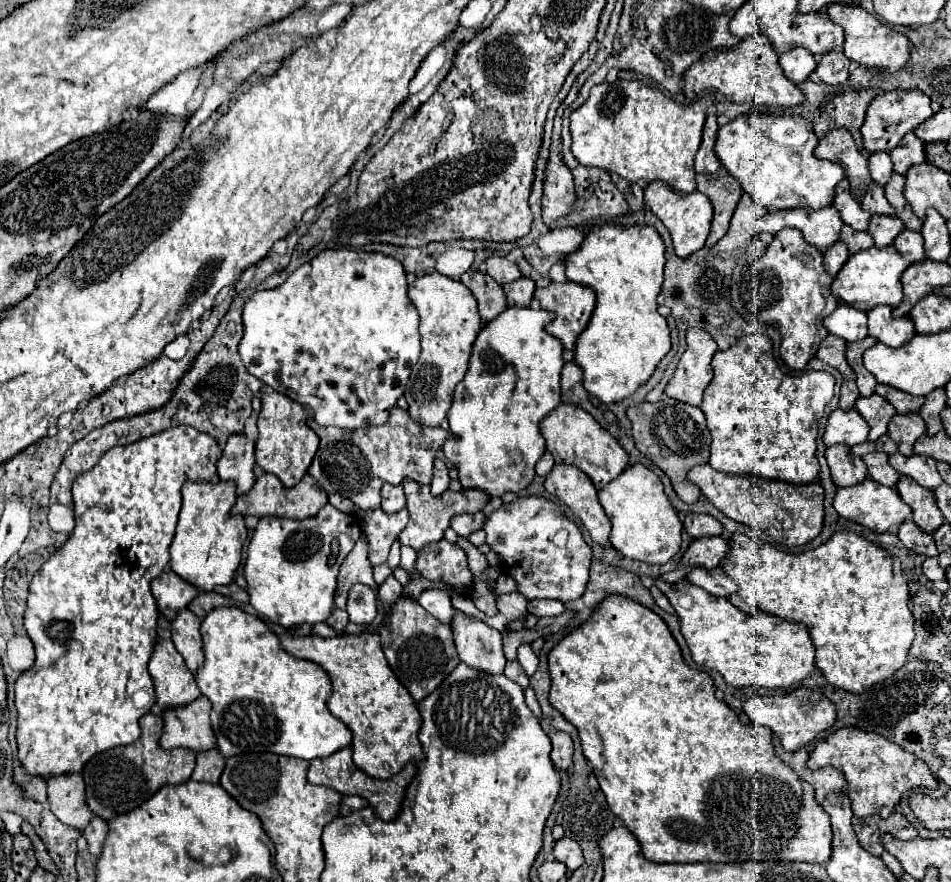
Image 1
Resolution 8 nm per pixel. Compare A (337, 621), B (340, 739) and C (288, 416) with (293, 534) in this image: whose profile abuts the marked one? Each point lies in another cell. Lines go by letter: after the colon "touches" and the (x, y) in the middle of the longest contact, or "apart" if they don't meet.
A: touches (329, 615)
B: touches (260, 615)
C: apart

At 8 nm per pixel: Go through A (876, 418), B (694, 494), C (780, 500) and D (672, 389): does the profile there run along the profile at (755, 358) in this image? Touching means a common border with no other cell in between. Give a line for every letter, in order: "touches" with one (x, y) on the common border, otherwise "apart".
A: apart
B: touches (709, 432)
C: touches (759, 476)
D: touches (711, 379)

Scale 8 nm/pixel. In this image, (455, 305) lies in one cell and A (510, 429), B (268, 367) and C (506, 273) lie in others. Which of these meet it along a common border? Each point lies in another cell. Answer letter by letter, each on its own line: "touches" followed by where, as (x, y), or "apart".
A: touches (466, 371)
B: touches (419, 336)
C: apart

